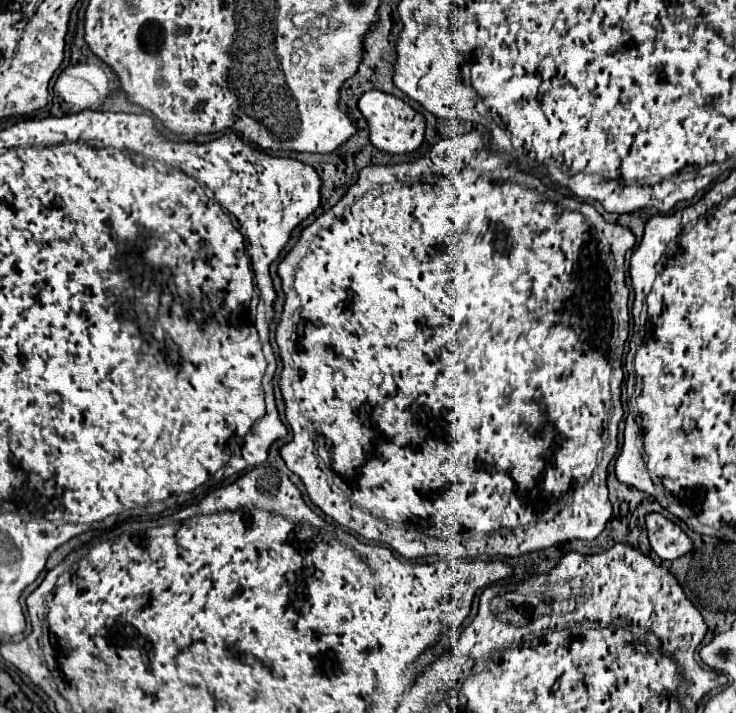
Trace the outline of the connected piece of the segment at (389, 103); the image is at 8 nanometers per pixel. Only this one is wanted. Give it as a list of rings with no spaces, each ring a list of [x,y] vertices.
[[[368,90],[360,98],[358,108],[364,114],[364,118],[368,120],[370,142],[376,148],[380,148],[384,152],[390,152],[390,154],[404,154],[404,152],[416,150],[422,144],[426,120],[412,106],[408,106],[404,100],[400,100],[400,98],[392,96],[392,94],[380,92],[380,90]]]

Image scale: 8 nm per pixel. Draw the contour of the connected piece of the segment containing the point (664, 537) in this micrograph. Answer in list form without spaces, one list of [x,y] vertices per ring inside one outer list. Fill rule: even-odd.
[[[648,514],[646,526],[650,544],[662,560],[676,560],[694,548],[686,532],[662,514]]]

